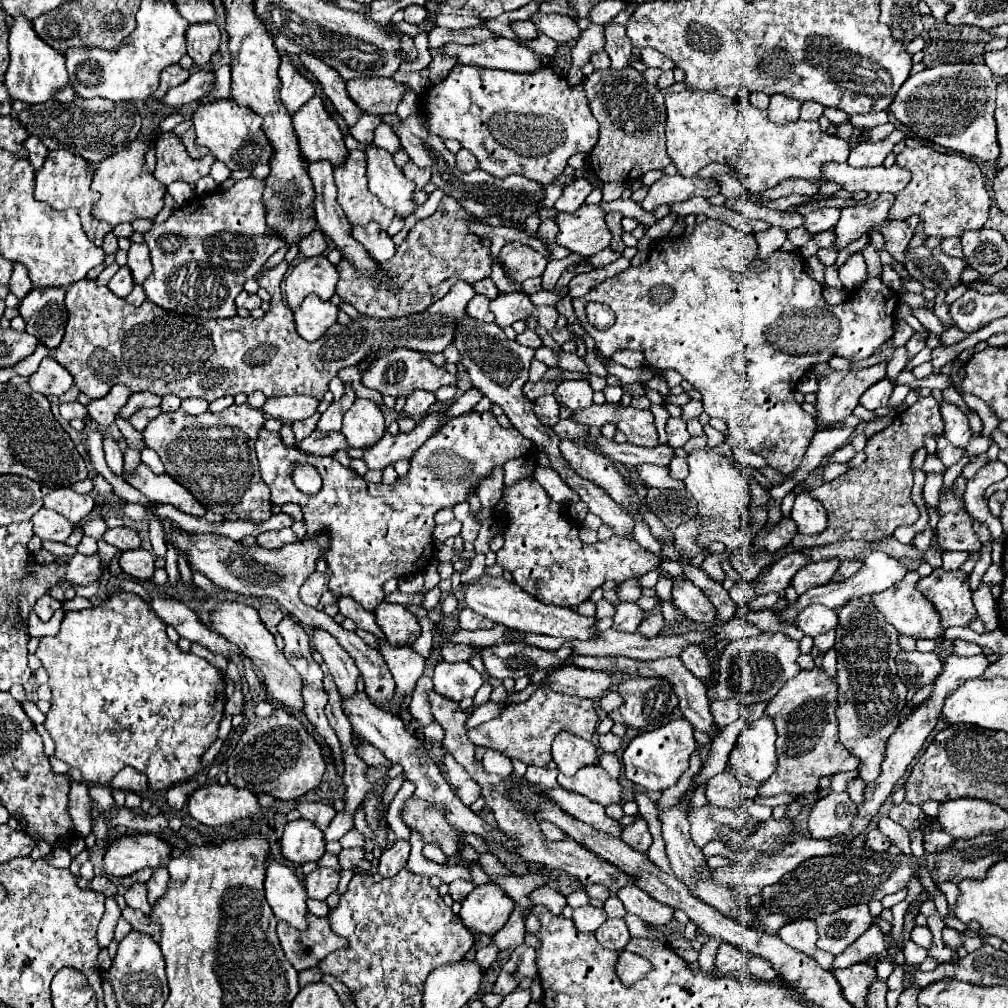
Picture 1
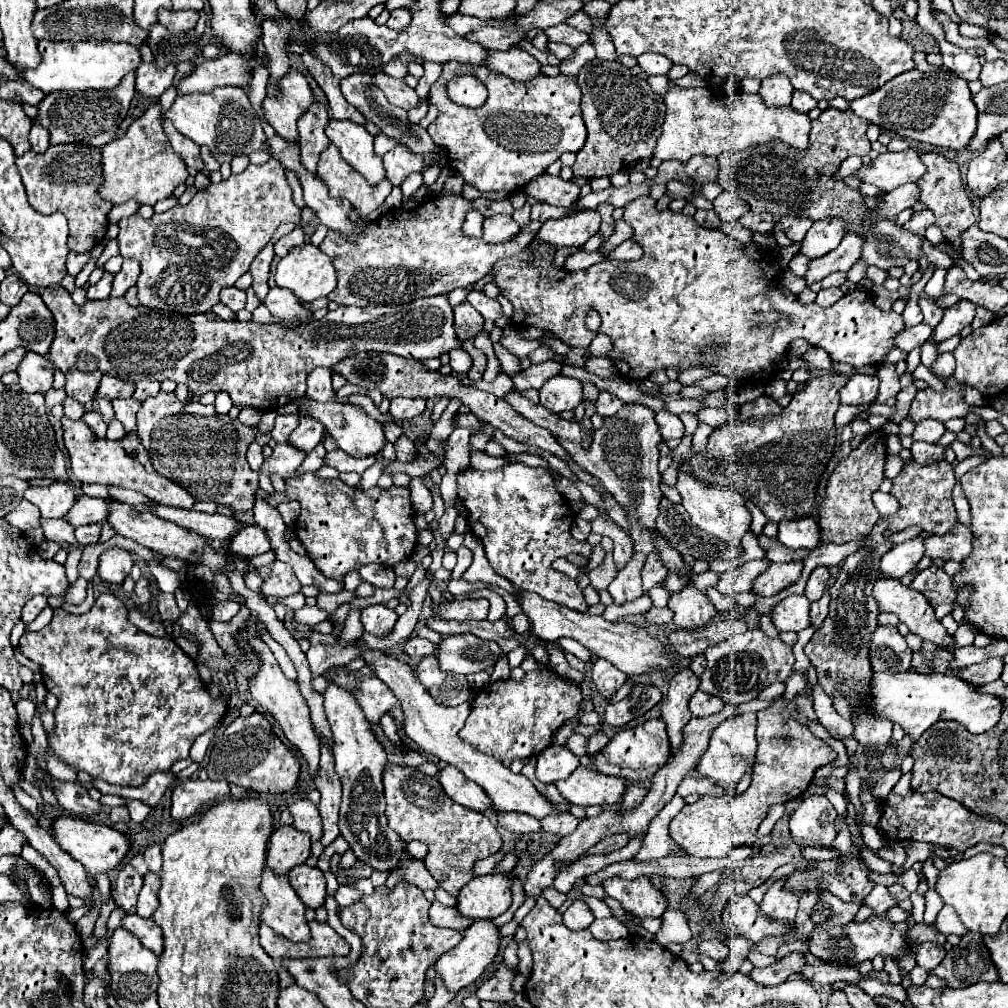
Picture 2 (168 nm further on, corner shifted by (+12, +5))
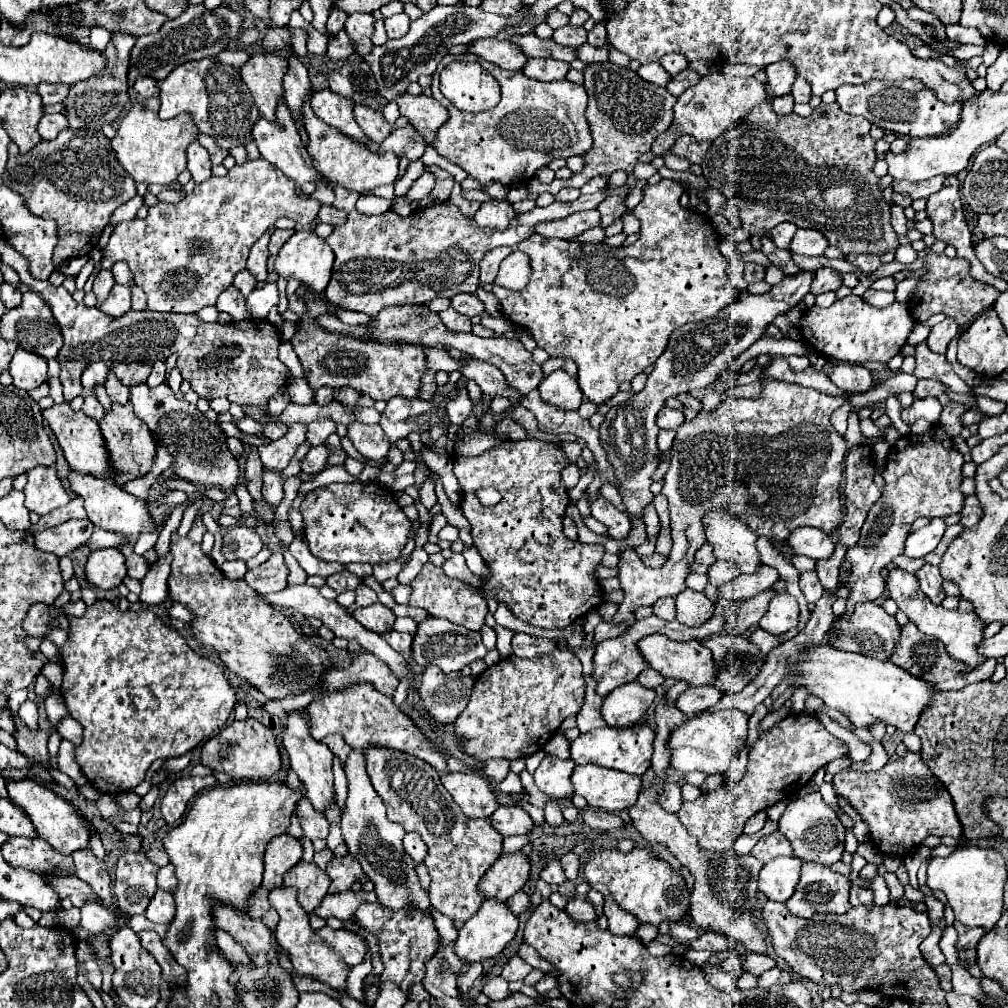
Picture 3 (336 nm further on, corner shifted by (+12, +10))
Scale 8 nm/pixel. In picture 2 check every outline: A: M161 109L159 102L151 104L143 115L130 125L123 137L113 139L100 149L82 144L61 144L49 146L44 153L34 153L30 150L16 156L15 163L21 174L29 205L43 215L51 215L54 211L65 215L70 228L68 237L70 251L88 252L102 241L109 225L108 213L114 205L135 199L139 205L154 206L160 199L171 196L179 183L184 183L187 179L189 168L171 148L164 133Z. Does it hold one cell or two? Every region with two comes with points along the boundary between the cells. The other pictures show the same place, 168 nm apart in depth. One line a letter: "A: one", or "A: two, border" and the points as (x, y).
A: two, border (100, 149), (101, 181), (97, 185), (97, 195), (113, 205)

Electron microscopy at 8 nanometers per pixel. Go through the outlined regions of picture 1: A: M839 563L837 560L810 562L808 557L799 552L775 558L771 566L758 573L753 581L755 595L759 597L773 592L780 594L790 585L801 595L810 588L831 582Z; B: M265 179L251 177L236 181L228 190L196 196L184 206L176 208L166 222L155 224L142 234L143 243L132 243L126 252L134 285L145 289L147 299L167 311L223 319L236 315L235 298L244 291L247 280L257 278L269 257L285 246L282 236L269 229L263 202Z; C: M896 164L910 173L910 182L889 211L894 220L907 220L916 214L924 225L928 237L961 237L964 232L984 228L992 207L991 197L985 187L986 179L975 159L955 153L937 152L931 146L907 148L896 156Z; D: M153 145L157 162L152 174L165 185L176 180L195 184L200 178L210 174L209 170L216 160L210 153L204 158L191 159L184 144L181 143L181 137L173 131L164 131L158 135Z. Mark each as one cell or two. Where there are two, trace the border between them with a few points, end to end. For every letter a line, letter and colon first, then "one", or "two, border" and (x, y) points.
A: two, border (810, 562), (795, 573), (789, 582), (790, 584)
B: two, border (144, 240), (149, 251), (151, 271), (142, 285)
C: one
D: one

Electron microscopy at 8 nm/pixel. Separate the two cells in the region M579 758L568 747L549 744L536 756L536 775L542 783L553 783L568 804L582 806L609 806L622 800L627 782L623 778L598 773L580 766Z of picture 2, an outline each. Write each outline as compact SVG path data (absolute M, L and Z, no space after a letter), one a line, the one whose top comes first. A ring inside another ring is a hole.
M549 744L536 756L536 775L542 783L553 783L565 780L571 772L580 767L579 758L568 747Z
M580 766L567 779L558 780L554 785L568 804L606 807L622 800L627 782Z

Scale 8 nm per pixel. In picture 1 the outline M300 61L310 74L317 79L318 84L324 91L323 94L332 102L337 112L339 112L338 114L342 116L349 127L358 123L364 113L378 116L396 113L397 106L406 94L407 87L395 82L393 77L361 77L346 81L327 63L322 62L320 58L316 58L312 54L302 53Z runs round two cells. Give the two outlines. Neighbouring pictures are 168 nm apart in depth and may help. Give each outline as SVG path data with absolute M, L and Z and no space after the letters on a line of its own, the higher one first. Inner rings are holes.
M302 53L300 61L317 79L324 91L323 94L332 102L347 126L354 126L358 123L364 112L350 99L349 93L347 93L346 80L341 78L340 74L330 68L327 63L322 62L320 58L316 58L312 54Z
M361 77L346 81L347 93L365 114L394 114L407 87L393 77Z

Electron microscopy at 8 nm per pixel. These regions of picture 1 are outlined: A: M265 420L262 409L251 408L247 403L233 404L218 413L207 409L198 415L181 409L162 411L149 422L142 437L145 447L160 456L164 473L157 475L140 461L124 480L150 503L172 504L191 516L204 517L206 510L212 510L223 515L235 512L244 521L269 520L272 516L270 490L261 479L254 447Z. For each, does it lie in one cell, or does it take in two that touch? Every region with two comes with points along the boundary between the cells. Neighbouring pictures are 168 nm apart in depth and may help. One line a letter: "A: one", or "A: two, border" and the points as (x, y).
A: two, border (164, 473), (166, 472), (171, 475), (206, 509)

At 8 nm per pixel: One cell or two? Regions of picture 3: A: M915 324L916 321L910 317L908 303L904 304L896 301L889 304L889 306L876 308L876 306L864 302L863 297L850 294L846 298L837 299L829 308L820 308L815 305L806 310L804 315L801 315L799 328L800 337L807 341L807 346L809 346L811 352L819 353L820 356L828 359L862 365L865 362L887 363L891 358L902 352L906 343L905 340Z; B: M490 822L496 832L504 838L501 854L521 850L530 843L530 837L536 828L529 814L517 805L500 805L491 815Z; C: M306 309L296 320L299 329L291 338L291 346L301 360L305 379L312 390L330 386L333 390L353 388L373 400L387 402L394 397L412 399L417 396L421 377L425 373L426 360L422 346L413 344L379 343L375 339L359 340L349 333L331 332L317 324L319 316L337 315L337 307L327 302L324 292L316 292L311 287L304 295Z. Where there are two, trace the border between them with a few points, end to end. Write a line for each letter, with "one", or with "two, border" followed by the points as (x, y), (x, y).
A: one
B: two, border (531, 832), (517, 835), (503, 837)
C: one

